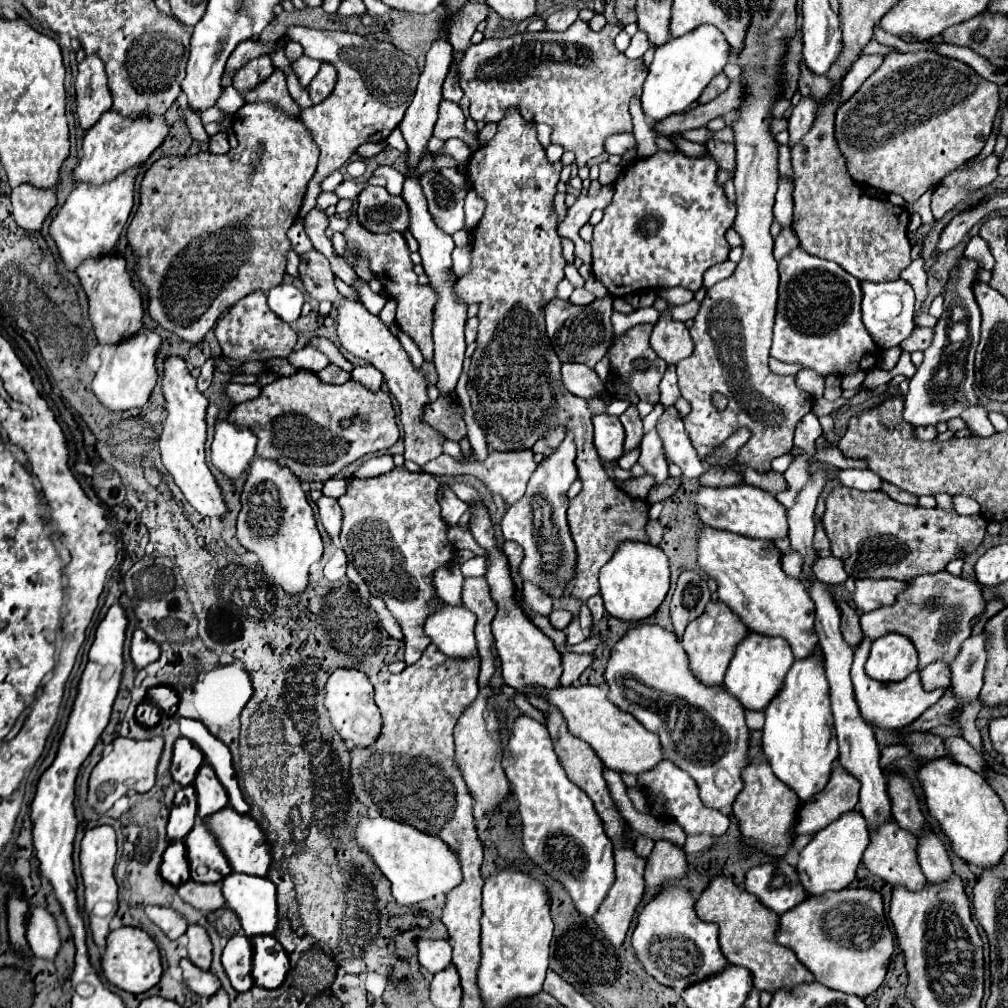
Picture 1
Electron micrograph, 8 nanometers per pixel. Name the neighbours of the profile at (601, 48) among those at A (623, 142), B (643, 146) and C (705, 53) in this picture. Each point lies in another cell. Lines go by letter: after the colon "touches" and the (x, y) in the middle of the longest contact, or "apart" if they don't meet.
A: touches (611, 135)
B: touches (630, 112)
C: touches (643, 83)

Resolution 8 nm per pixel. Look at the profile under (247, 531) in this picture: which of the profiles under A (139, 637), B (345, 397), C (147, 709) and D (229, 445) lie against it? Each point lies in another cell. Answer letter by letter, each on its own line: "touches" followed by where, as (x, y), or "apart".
A: apart
B: touches (281, 465)
C: apart
D: touches (249, 463)

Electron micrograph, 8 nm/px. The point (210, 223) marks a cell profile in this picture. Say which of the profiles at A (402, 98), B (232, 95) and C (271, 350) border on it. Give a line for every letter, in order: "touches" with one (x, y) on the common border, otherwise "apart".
A: touches (317, 162)
B: touches (237, 109)
C: touches (236, 302)

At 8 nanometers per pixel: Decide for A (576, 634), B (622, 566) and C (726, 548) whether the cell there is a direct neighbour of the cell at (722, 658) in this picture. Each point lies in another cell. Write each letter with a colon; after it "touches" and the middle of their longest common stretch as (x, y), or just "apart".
A: apart
B: apart
C: touches (735, 613)

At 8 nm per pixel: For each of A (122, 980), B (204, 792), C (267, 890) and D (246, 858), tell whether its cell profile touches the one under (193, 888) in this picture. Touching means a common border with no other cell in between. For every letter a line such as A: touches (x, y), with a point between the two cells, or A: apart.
A: apart
B: apart
C: touches (222, 893)
D: apart

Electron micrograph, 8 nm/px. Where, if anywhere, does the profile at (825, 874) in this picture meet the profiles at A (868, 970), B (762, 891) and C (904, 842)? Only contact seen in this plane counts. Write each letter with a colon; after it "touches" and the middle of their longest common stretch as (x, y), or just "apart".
A: touches (829, 891)
B: touches (800, 882)
C: touches (866, 846)

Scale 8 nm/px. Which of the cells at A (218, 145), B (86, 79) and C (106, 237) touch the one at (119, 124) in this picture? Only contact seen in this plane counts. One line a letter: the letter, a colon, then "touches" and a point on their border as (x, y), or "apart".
A: apart
B: touches (98, 119)
C: touches (107, 181)

